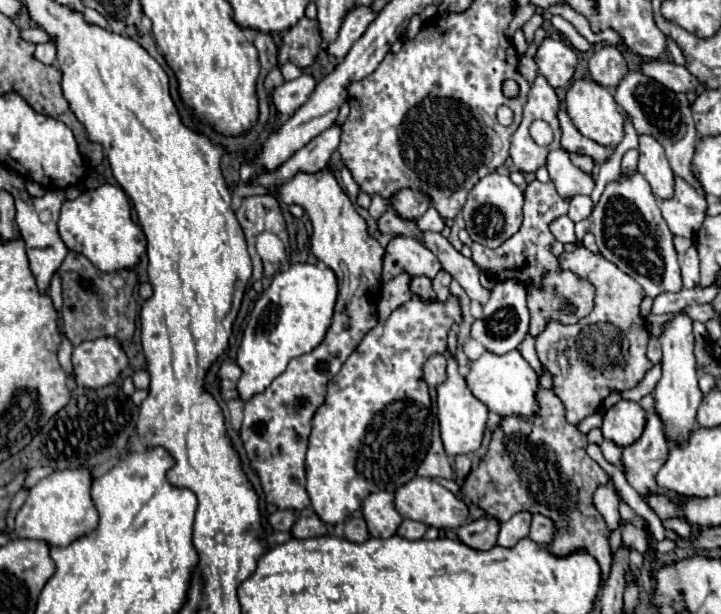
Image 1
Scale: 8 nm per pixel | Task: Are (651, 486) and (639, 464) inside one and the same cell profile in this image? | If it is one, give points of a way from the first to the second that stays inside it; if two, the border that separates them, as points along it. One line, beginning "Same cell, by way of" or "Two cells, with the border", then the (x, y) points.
Same cell, by way of (644, 475)

